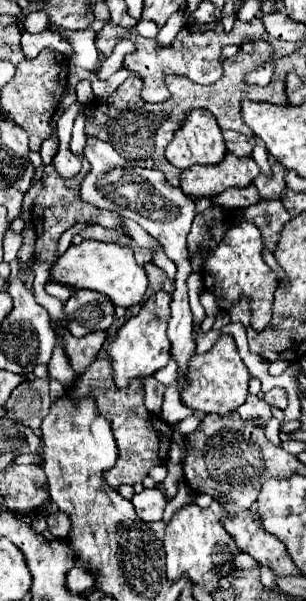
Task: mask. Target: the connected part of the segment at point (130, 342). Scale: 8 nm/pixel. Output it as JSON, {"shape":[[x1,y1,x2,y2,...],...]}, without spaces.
{"shape":[[164,289,156,291,156,295,152,295,142,305,140,313,130,317,120,327,116,337,108,343,108,355,112,359,112,377,114,377,116,387,124,387,134,377,144,379,148,375,154,375,158,369,166,367,166,363,170,359,170,349,172,349,172,345,168,341,168,335,166,335,168,317,170,317,168,301,170,301,170,295]]}

